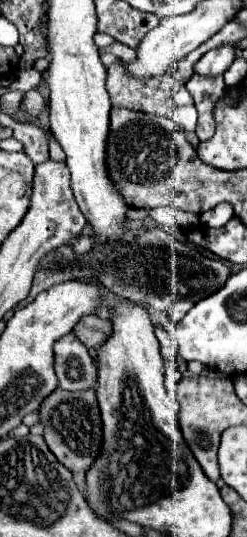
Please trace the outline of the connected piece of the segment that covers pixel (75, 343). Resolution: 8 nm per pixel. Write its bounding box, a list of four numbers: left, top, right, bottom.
[54,332,96,390]

